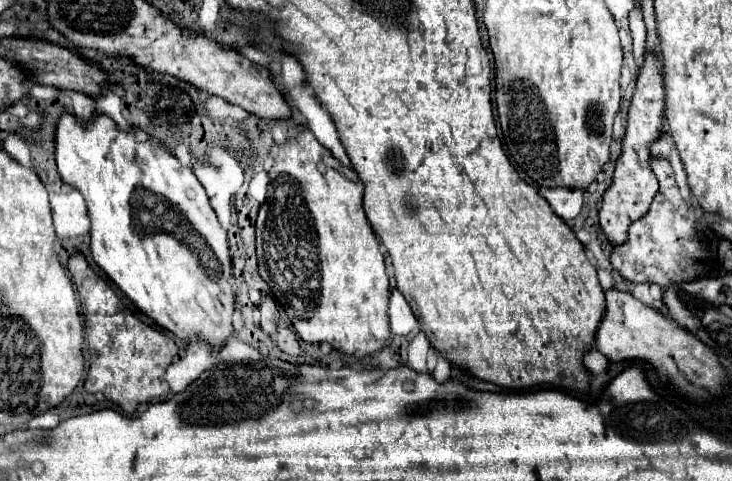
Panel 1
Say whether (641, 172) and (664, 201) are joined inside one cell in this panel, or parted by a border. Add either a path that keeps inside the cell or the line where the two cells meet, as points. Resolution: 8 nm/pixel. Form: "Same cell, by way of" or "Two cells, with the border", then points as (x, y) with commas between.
Two cells, with the border (610, 245), (627, 241), (627, 232), (630, 225), (649, 211), (651, 202), (658, 194), (659, 181), (654, 171), (652, 171), (652, 157)

